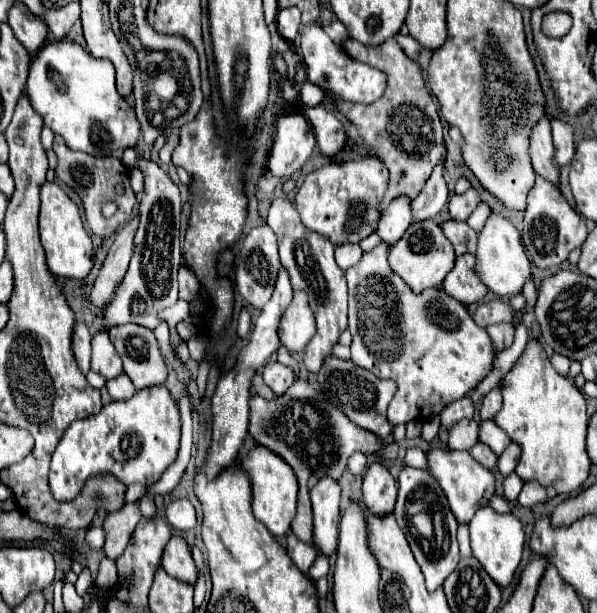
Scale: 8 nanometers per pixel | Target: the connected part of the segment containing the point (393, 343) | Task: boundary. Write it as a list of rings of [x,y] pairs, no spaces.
[[[381,242],[369,252],[363,252],[361,260],[351,266],[345,276],[349,282],[349,332],[353,334],[351,360],[357,366],[373,372],[377,378],[389,378],[397,384],[395,398],[389,404],[389,418],[393,424],[425,420],[427,416],[439,414],[443,406],[455,398],[469,394],[493,368],[495,348],[485,332],[471,318],[465,304],[447,296],[447,292],[431,288],[415,294],[403,278],[399,278],[387,262],[389,242]]]

